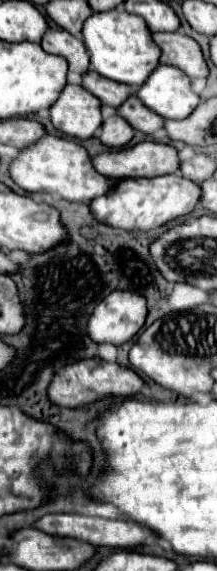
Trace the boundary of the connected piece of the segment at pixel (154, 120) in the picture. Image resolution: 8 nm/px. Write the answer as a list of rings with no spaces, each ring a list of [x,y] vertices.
[[[129,96],[119,108],[115,108],[115,112],[119,116],[123,116],[123,120],[127,120],[133,130],[151,134],[151,132],[163,128],[163,118],[159,118],[155,112],[151,112],[147,106],[143,106],[137,100],[137,96]]]

